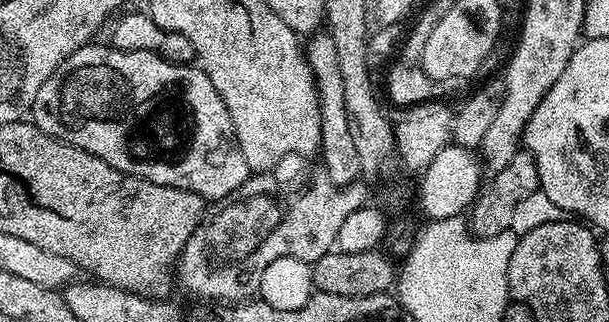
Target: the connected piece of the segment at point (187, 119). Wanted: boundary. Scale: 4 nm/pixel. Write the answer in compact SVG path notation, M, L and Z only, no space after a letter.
M90 43L84 45L79 51L75 51L60 67L39 87L39 95L35 99L31 110L31 120L34 125L40 127L44 133L51 134L68 145L79 147L99 159L103 159L111 167L115 167L124 173L130 173L132 177L144 177L151 183L159 183L176 189L186 189L195 195L205 198L206 202L220 201L222 197L231 195L251 176L251 170L247 159L243 159L243 151L239 147L237 137L233 133L233 124L219 91L211 83L204 69L194 67L189 63L174 63L166 57L160 56L151 49L114 49L112 44L97 45Z

